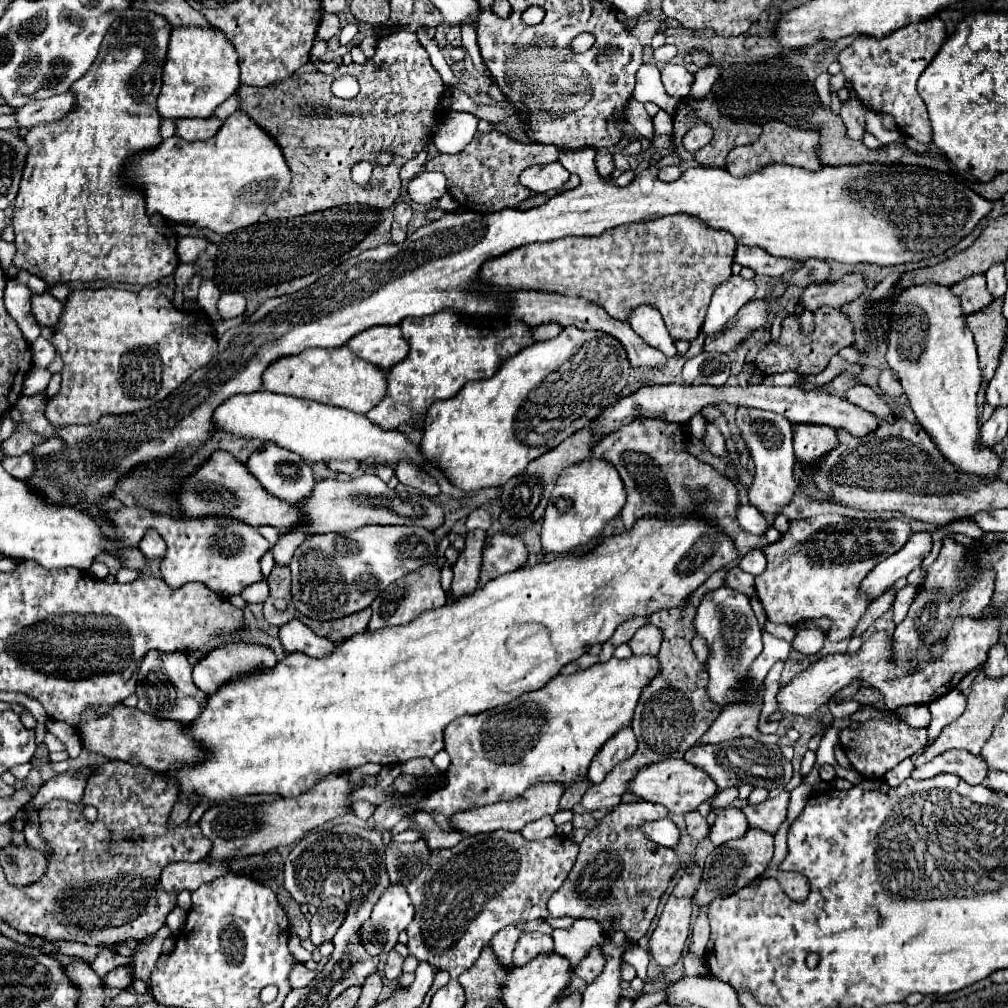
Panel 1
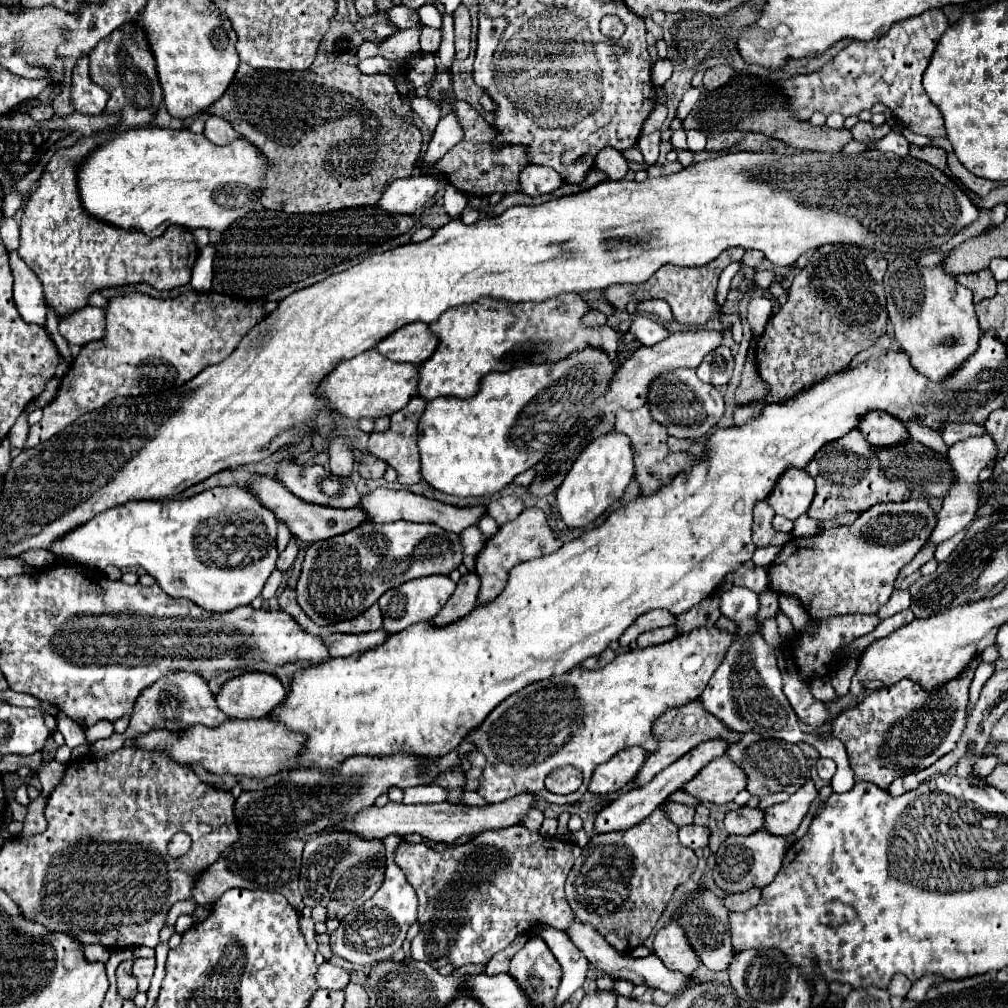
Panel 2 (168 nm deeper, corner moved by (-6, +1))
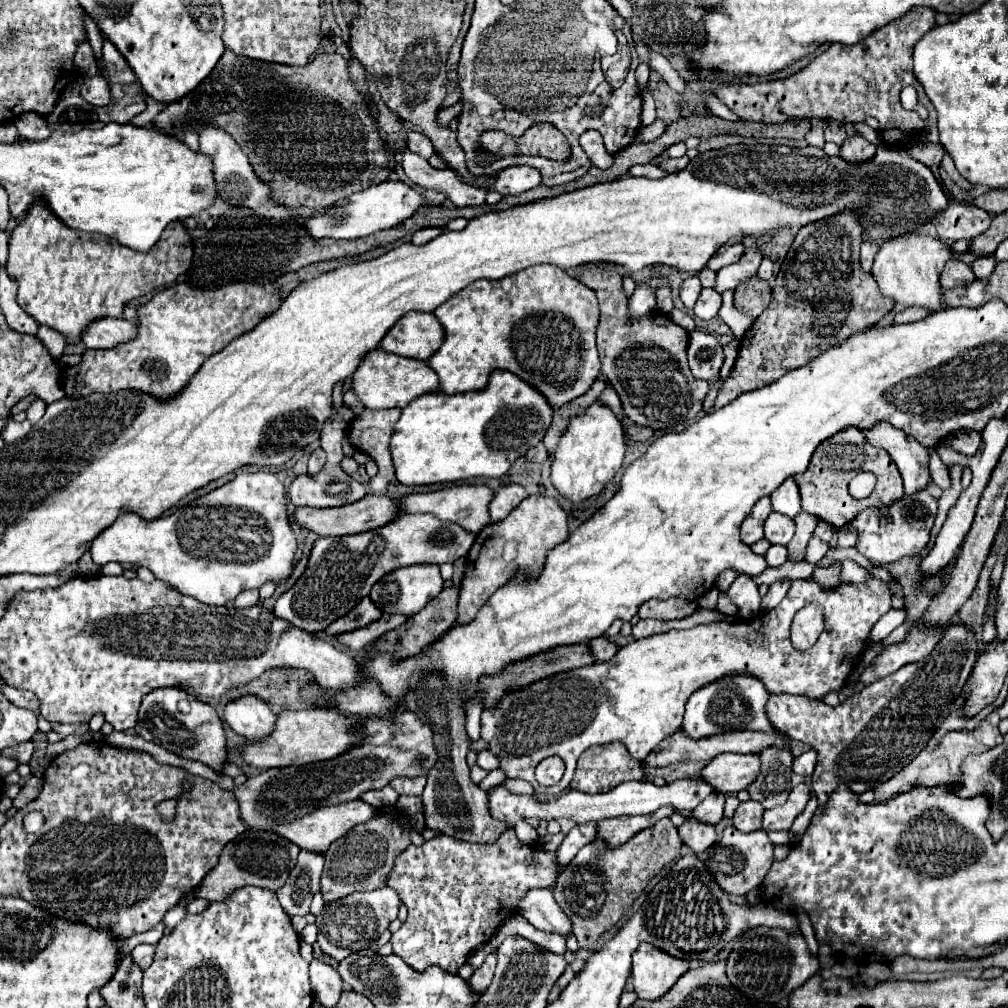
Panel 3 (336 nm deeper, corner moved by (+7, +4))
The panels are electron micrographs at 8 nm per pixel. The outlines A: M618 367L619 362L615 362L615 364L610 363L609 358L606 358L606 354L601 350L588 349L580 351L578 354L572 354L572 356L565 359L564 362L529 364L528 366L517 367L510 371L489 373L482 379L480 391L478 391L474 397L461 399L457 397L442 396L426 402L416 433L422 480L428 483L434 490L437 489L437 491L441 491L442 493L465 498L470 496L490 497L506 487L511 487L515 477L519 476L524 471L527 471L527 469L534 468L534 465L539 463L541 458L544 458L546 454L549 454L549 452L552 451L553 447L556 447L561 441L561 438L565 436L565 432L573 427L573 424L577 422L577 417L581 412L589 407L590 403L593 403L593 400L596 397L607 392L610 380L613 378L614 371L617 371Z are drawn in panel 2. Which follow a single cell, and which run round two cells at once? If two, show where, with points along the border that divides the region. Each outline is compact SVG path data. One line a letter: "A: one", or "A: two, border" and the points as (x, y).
A: one

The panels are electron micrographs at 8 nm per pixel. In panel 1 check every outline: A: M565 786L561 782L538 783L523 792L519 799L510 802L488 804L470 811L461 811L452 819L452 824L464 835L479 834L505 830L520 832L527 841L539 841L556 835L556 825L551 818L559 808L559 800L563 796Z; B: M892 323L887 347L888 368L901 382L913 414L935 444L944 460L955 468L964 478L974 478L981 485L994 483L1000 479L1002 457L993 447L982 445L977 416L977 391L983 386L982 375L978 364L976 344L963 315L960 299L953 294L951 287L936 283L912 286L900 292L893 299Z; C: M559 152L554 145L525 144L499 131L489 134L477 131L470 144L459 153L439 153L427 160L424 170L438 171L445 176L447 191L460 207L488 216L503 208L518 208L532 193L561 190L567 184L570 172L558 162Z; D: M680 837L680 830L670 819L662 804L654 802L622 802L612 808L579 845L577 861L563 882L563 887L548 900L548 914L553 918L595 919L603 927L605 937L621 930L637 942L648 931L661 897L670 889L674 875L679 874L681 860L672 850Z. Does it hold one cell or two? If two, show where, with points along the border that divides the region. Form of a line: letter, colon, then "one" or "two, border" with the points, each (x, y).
A: two, border (551, 816), (546, 814), (530, 821), (520, 831)
B: one
C: two, border (557, 161), (533, 164), (519, 175), (519, 180), (532, 192)
D: two, border (669, 816), (645, 821), (639, 829), (648, 839), (651, 839), (656, 844), (671, 848)

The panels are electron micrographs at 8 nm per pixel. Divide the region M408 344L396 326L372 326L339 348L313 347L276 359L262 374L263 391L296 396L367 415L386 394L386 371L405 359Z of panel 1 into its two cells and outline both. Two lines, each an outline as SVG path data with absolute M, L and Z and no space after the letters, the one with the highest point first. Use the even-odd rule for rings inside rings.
M398 325L372 326L355 334L346 345L357 357L385 372L405 359L408 354L408 344Z
M347 345L324 349L313 347L299 354L276 359L262 374L263 391L296 396L367 415L386 394L386 373L353 354Z

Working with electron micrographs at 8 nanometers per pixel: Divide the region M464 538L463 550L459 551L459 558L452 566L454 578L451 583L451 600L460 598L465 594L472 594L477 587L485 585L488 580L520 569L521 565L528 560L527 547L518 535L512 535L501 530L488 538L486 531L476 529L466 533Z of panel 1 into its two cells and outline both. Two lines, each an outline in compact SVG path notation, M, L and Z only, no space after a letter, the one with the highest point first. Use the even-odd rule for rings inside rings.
M476 529L466 533L464 538L463 550L459 551L459 558L452 566L451 600L472 594L480 586L483 552L488 537L486 531Z
M499 531L487 538L485 544L480 585L503 574L520 569L528 560L527 547L518 535Z

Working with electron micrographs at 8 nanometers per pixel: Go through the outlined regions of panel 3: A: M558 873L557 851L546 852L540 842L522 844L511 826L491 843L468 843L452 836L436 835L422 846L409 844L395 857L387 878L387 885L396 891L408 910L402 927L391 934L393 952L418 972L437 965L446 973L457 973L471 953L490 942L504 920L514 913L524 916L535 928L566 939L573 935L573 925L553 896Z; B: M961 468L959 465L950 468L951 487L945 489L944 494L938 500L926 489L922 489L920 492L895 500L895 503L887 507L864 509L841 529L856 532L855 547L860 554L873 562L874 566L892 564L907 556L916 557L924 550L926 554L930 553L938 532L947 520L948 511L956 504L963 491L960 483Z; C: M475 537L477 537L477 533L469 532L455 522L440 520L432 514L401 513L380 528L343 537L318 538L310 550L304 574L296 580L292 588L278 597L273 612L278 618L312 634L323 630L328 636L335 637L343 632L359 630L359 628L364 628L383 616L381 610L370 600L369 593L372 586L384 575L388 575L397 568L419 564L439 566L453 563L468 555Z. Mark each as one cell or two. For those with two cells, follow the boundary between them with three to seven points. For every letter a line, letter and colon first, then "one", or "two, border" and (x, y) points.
A: two, border (552, 889), (543, 887), (530, 889), (516, 905), (516, 912)
B: two, border (937, 500), (936, 515), (925, 549)
C: two, border (368, 597), (365, 596), (350, 611), (332, 621), (323, 630)

